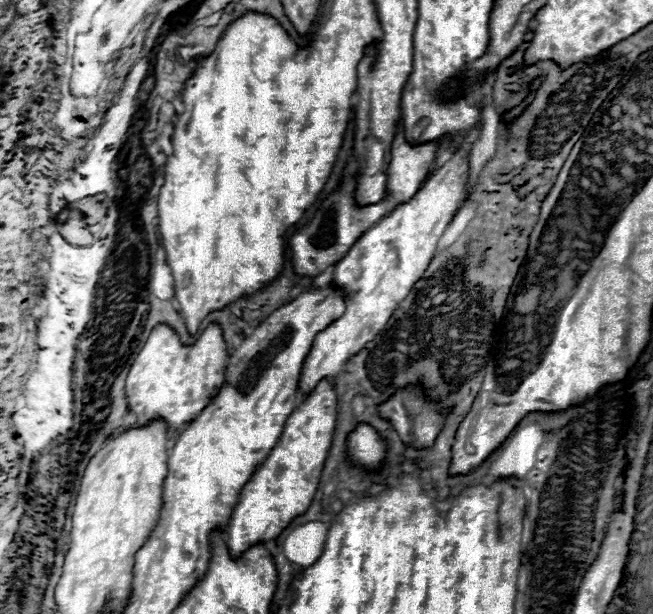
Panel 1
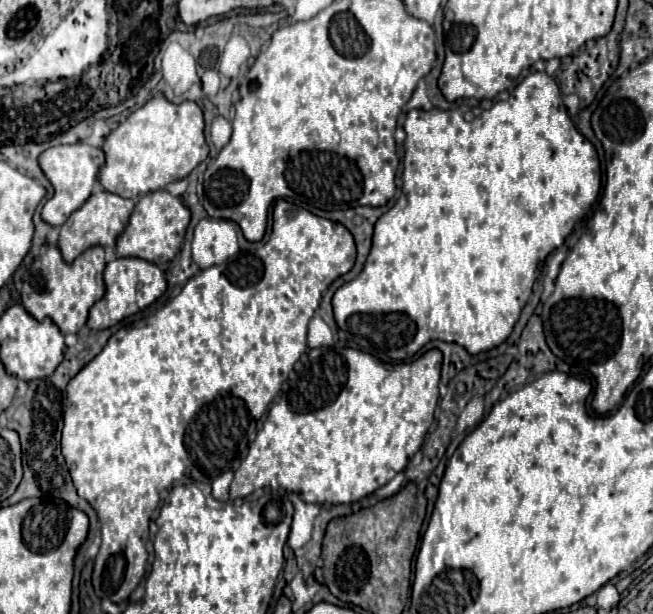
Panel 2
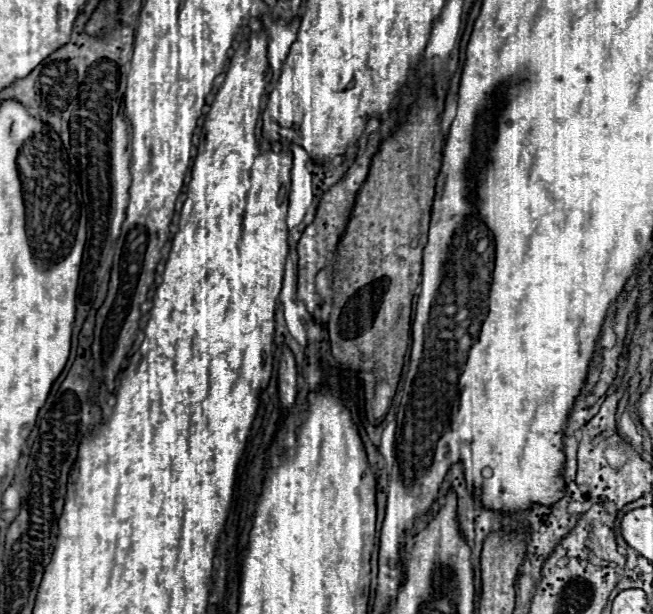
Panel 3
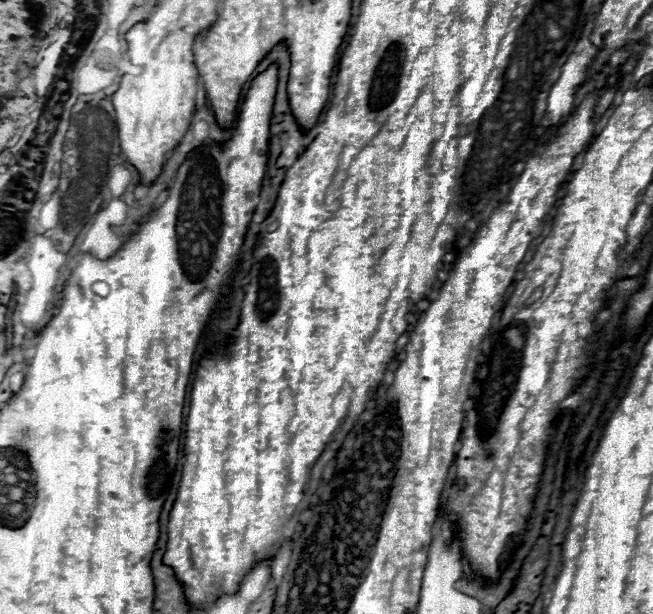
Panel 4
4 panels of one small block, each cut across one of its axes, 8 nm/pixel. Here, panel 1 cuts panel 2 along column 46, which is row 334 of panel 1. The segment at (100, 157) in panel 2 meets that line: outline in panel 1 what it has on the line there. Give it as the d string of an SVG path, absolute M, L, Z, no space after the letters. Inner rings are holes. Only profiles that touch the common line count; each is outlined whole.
M210 322L192 344L182 344L168 324L156 324L126 378L128 408L136 412L140 424L160 416L168 422L170 430L180 432L182 424L192 422L224 382L226 362L228 348L218 322Z

